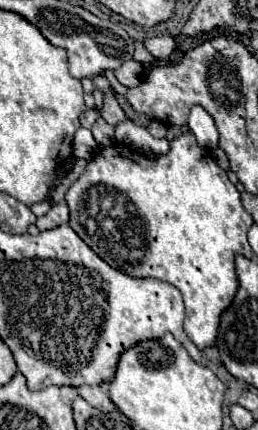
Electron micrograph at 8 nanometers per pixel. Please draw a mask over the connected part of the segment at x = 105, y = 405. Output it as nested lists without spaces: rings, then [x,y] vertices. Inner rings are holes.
[[[81,385],[81,387],[75,387],[77,389],[77,395],[83,397],[87,403],[91,403],[93,407],[97,407],[99,411],[113,411],[113,401],[109,399],[105,387],[101,385]]]

